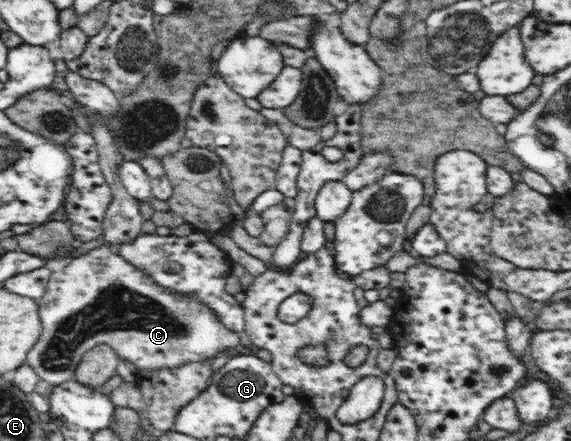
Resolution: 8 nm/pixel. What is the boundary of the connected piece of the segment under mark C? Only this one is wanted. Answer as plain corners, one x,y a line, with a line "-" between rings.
106,242
78,257
61,270
54,271
49,278
46,292
39,299
39,318
43,326
39,340
27,354
26,362
34,372
53,386
72,380
76,365
84,353
98,345
107,344
119,355
119,359
132,362
136,370
158,370
161,367
179,367
185,363
213,359
224,350
238,346
244,340
243,334
234,333
221,325
208,305
178,296
176,292
164,289
116,253

